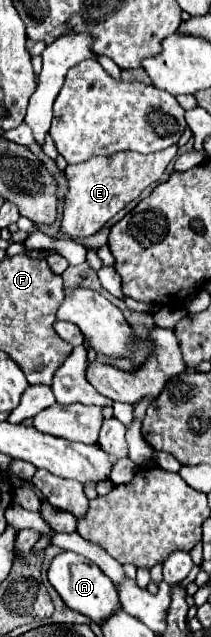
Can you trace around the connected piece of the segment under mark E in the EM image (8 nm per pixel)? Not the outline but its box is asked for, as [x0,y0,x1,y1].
[60,145,178,239]

